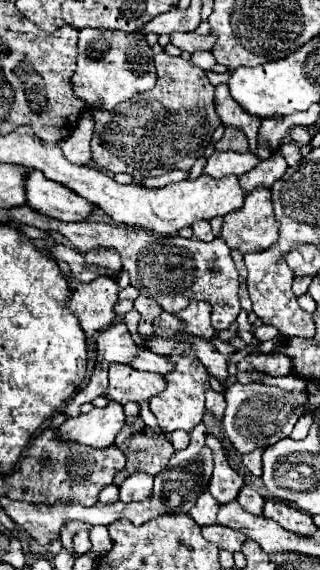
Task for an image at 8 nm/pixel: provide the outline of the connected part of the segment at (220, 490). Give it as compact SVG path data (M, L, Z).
M208 436L206 446L214 454L214 474L212 474L208 490L218 500L218 504L228 504L238 496L240 488L244 486L244 480L238 476L238 472L234 472L230 468L228 460L224 456L224 448L214 436Z

